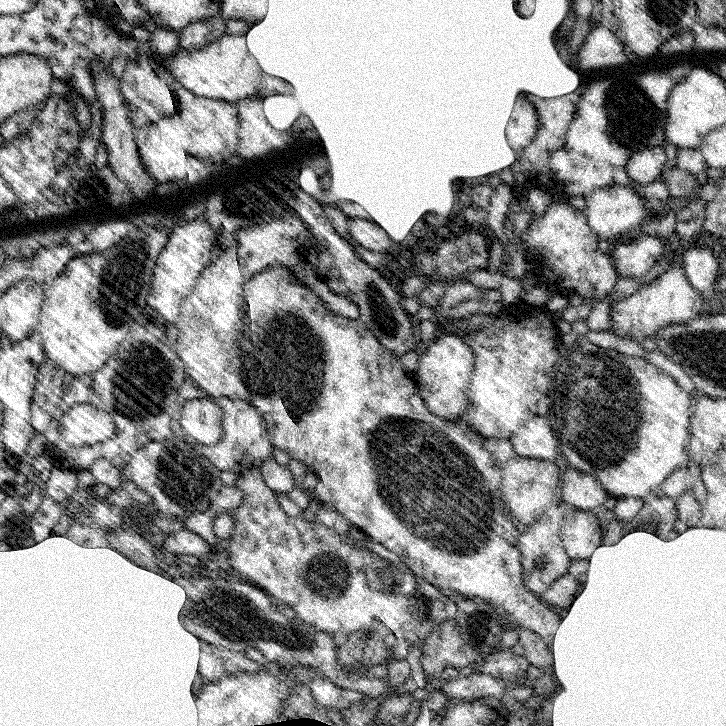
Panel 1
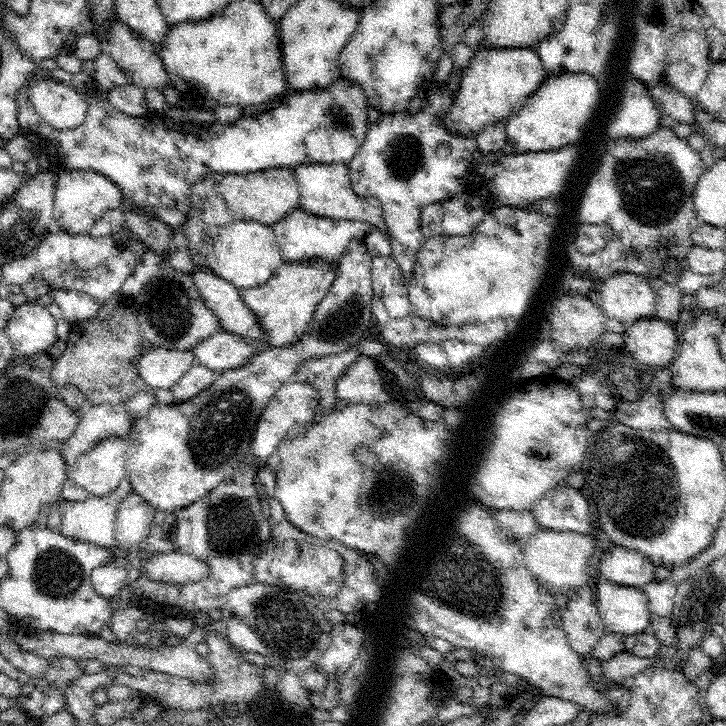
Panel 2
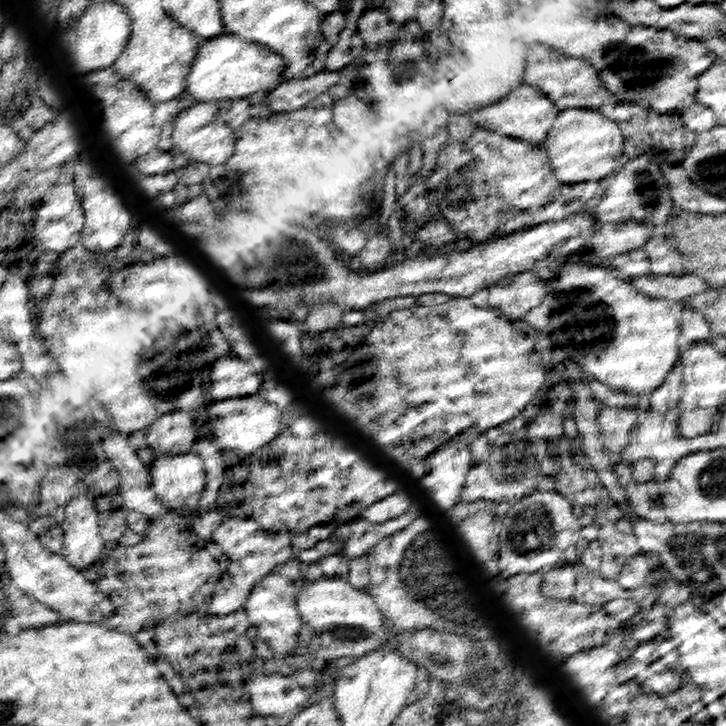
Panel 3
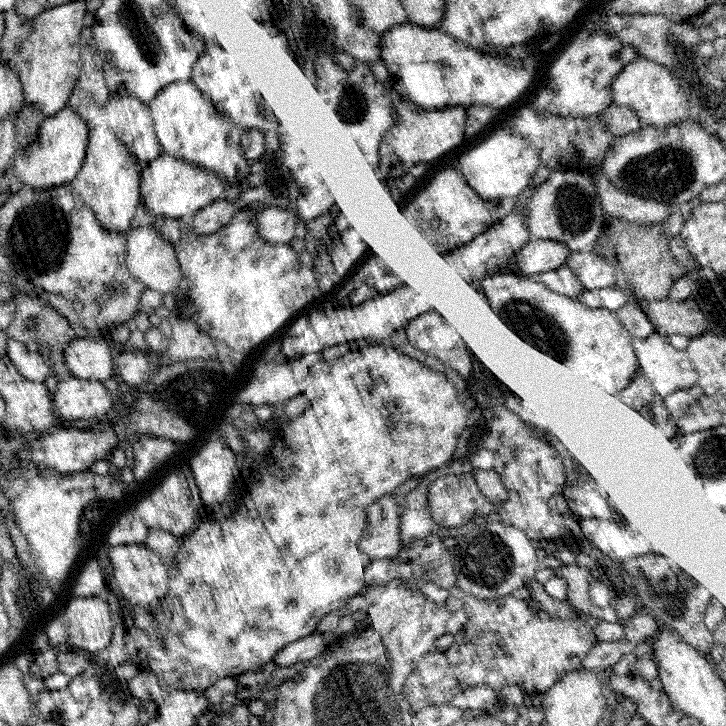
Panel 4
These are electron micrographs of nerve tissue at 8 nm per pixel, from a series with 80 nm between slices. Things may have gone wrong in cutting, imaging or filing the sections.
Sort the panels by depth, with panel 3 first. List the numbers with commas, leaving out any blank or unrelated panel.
3, 4, 2, 1

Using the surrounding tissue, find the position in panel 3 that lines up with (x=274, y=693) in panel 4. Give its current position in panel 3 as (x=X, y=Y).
(x=365, y=547)

